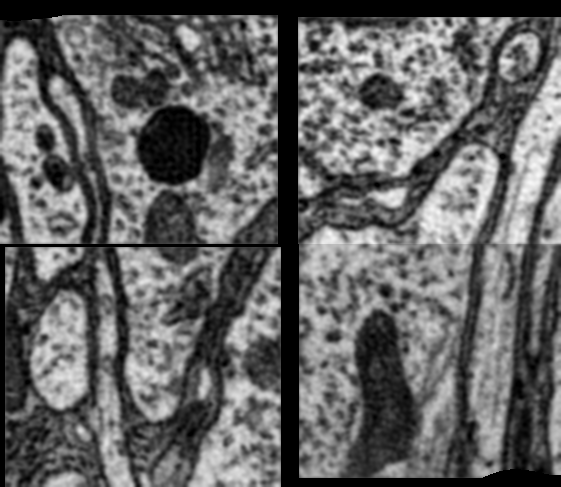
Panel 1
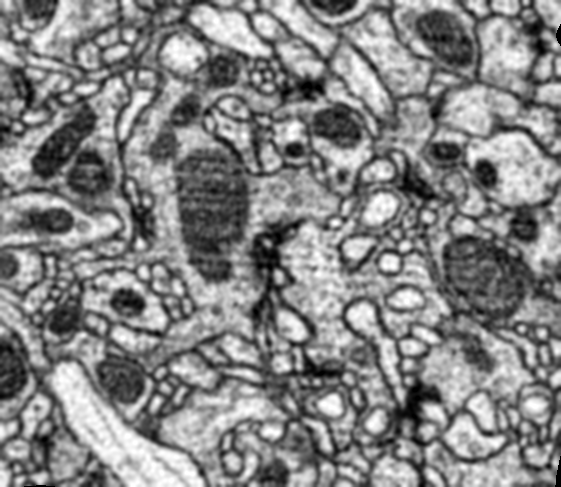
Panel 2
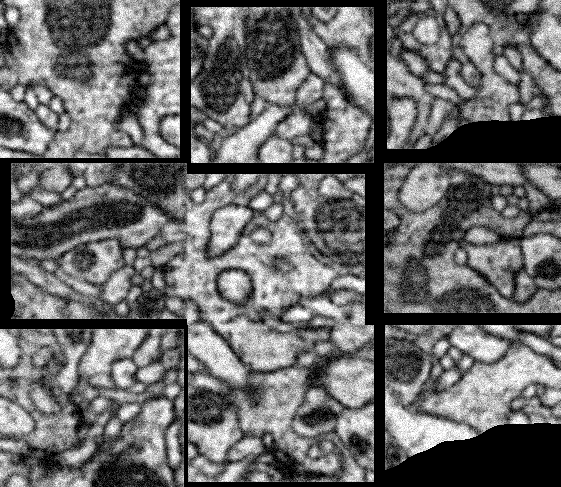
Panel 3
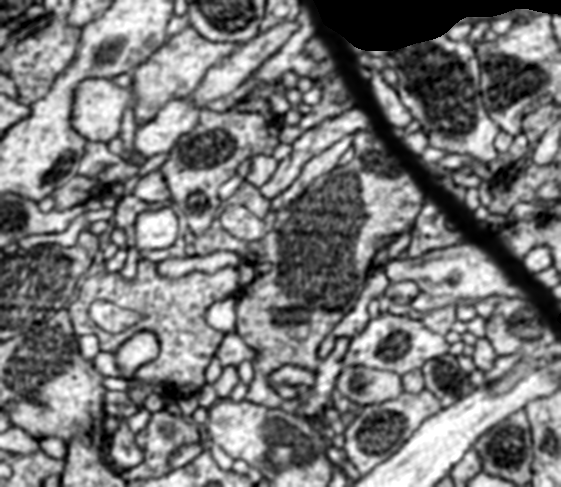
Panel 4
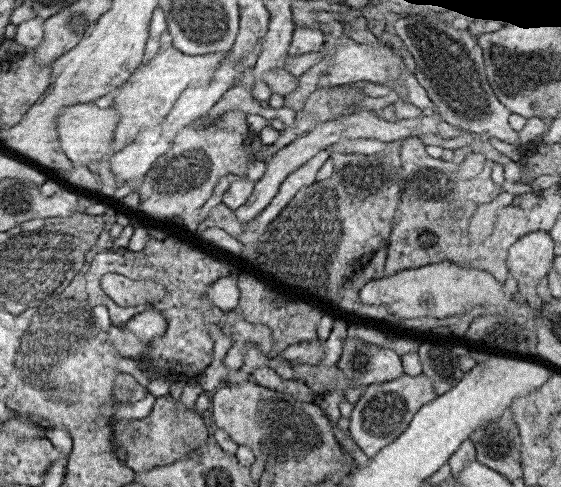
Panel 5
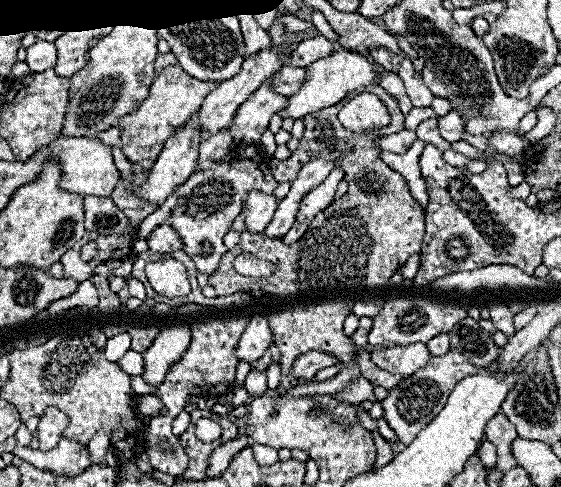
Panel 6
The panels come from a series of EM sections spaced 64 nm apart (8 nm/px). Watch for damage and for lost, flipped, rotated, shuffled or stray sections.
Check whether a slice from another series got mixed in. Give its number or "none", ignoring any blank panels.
1

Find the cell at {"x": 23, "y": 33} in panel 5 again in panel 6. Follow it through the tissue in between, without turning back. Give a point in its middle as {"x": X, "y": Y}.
{"x": 42, "y": 55}

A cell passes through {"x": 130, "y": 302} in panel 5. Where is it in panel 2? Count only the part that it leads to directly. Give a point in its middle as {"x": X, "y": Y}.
{"x": 407, "y": 299}

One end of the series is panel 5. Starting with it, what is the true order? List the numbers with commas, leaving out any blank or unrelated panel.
5, 4, 6, 2, 3

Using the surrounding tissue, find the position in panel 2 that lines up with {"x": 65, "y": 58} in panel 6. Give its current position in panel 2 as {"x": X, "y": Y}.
{"x": 482, "y": 4}

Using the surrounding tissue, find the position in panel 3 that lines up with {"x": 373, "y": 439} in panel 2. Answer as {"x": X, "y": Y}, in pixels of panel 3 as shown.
{"x": 471, "y": 60}

